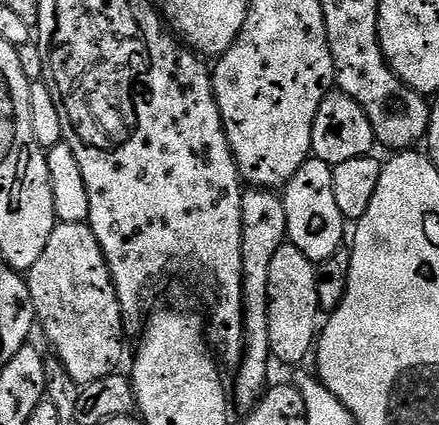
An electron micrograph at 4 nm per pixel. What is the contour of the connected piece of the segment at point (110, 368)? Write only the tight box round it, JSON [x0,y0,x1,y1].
[26,222,124,385]

